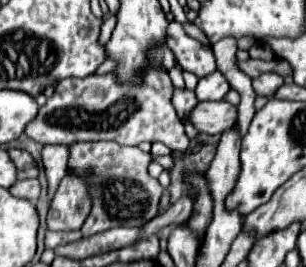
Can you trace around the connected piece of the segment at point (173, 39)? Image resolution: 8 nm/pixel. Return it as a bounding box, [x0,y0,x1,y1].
[166,21,216,75]

